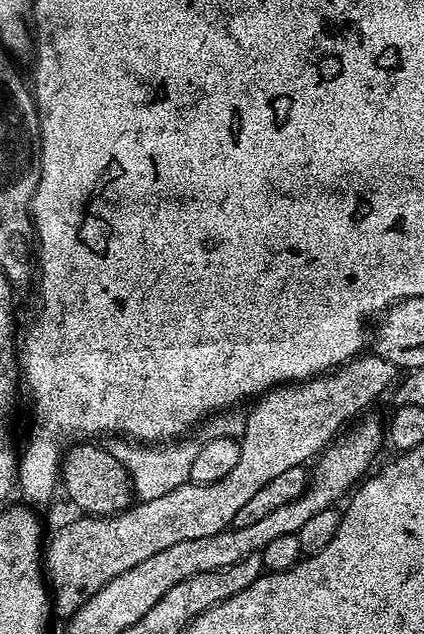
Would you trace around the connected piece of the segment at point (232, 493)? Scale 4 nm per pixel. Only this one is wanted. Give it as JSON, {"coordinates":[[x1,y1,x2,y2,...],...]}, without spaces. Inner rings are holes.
{"coordinates":[[362,353,335,371,317,375,314,379,303,379,300,383,278,385,260,396,252,404,253,412,244,416,245,433,239,439,239,465,235,465,235,469,231,469,231,473,227,473,227,477,223,477,218,483,199,485,188,482,163,497,134,502,128,511,120,511,117,515,85,515,77,517,81,519,73,519,70,523,63,524,54,533,53,540,50,543,48,540,43,551,43,567,51,588,52,610,56,614,58,611,62,617,74,615,87,600,99,593,99,589,103,589,103,585,107,585,107,581,119,577,119,573,127,573,127,569,135,569,135,565,147,561,147,557,155,557,155,553,175,545,175,541,191,541,194,537,211,537,220,531,230,530,237,522,239,509,243,509,243,505,247,505,247,501,251,501,251,497,255,497,255,493,259,493,259,489,263,489,267,481,279,477,279,473,287,473,287,469,308,464,309,458,312,460,320,456,338,438,342,428,352,424,358,416,366,412,369,409,367,407,385,390,388,392,398,379,399,369,391,365,391,361,375,353]]}

